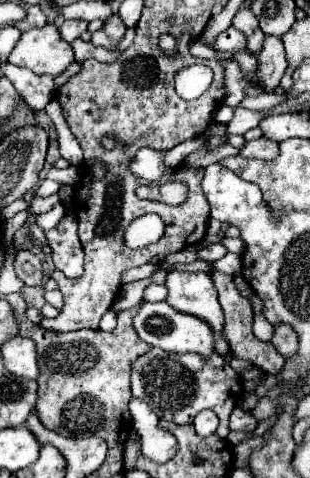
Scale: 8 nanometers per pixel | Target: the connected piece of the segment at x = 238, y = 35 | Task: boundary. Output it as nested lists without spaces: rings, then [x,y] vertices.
[[[228,27],[226,31],[222,31],[222,33],[214,39],[212,47],[214,47],[216,51],[238,53],[238,51],[246,49],[246,35],[244,35],[242,31],[238,31],[236,27]]]

